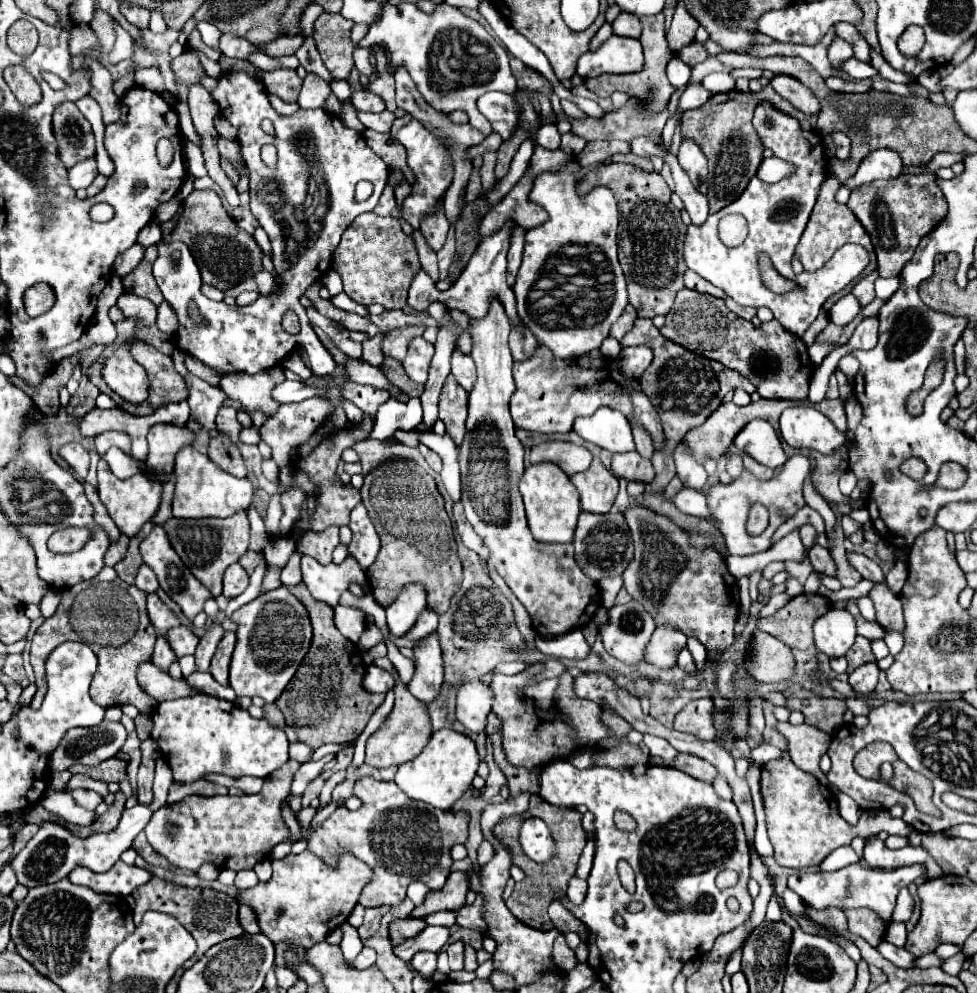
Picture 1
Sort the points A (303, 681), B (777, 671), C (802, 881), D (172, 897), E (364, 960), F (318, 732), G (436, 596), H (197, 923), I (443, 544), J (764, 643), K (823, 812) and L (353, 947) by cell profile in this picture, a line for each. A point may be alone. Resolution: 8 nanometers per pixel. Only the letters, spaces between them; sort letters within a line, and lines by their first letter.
A F
B J
C
D H
E
G I
K
L

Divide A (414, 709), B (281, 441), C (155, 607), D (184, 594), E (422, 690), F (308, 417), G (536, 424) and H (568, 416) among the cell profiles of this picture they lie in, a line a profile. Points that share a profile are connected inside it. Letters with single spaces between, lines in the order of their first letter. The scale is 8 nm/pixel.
A
B F
C
D
E
G H

